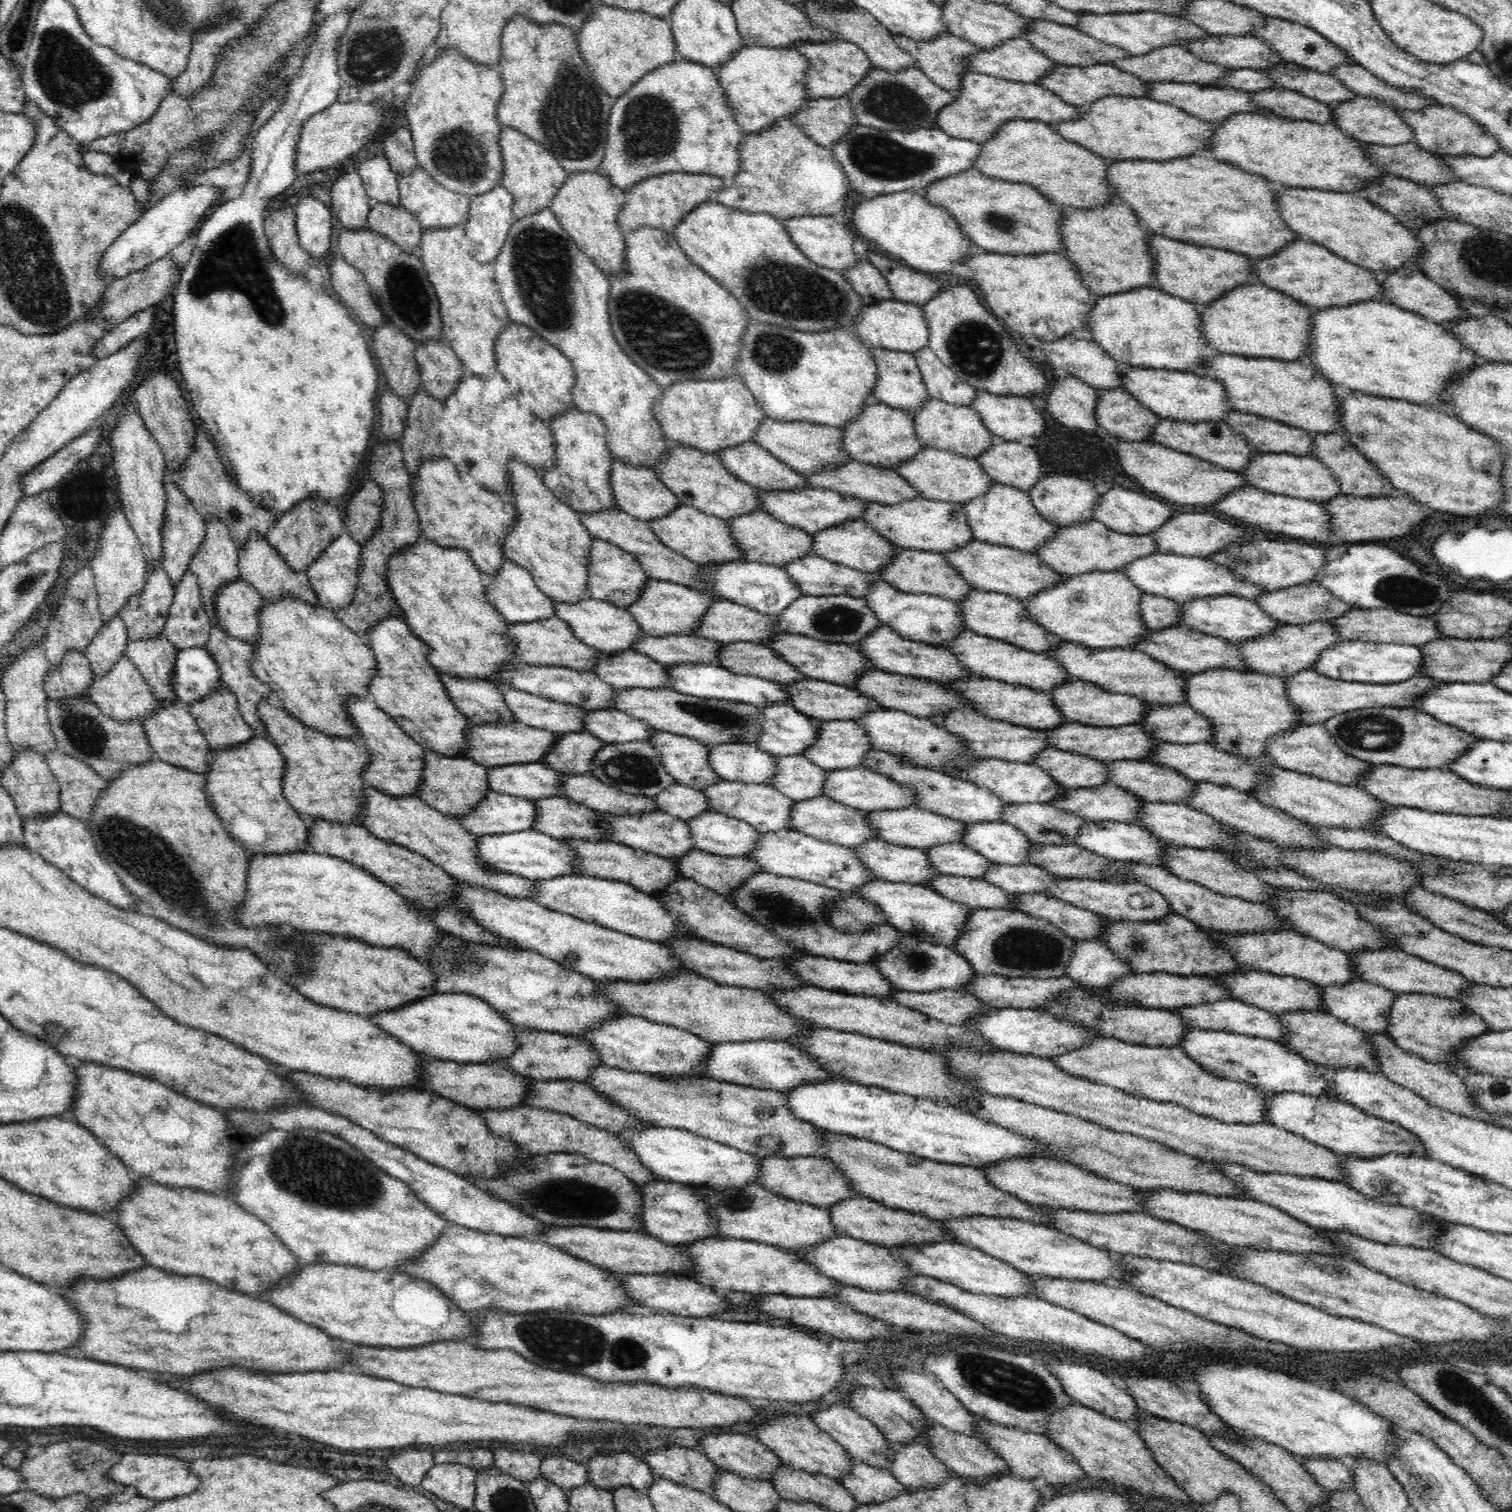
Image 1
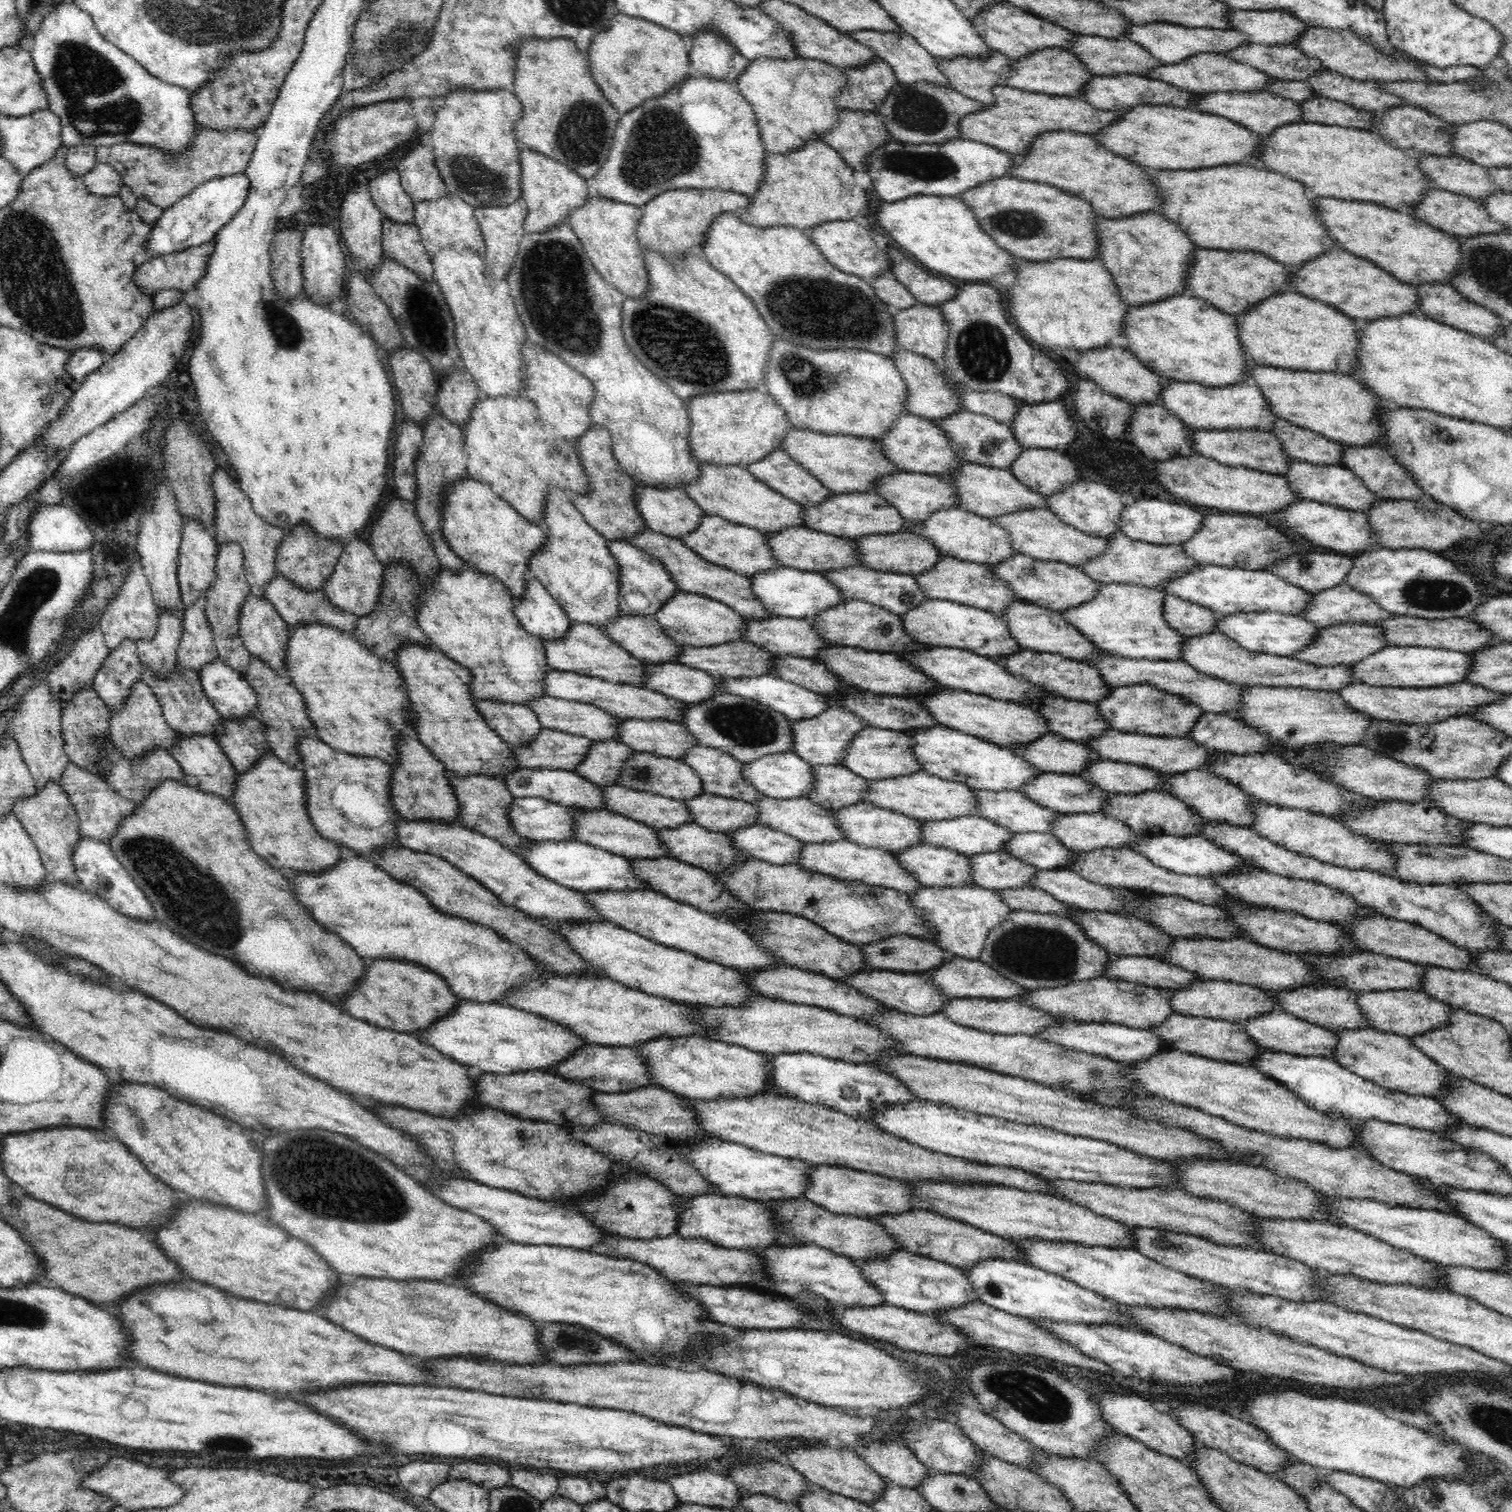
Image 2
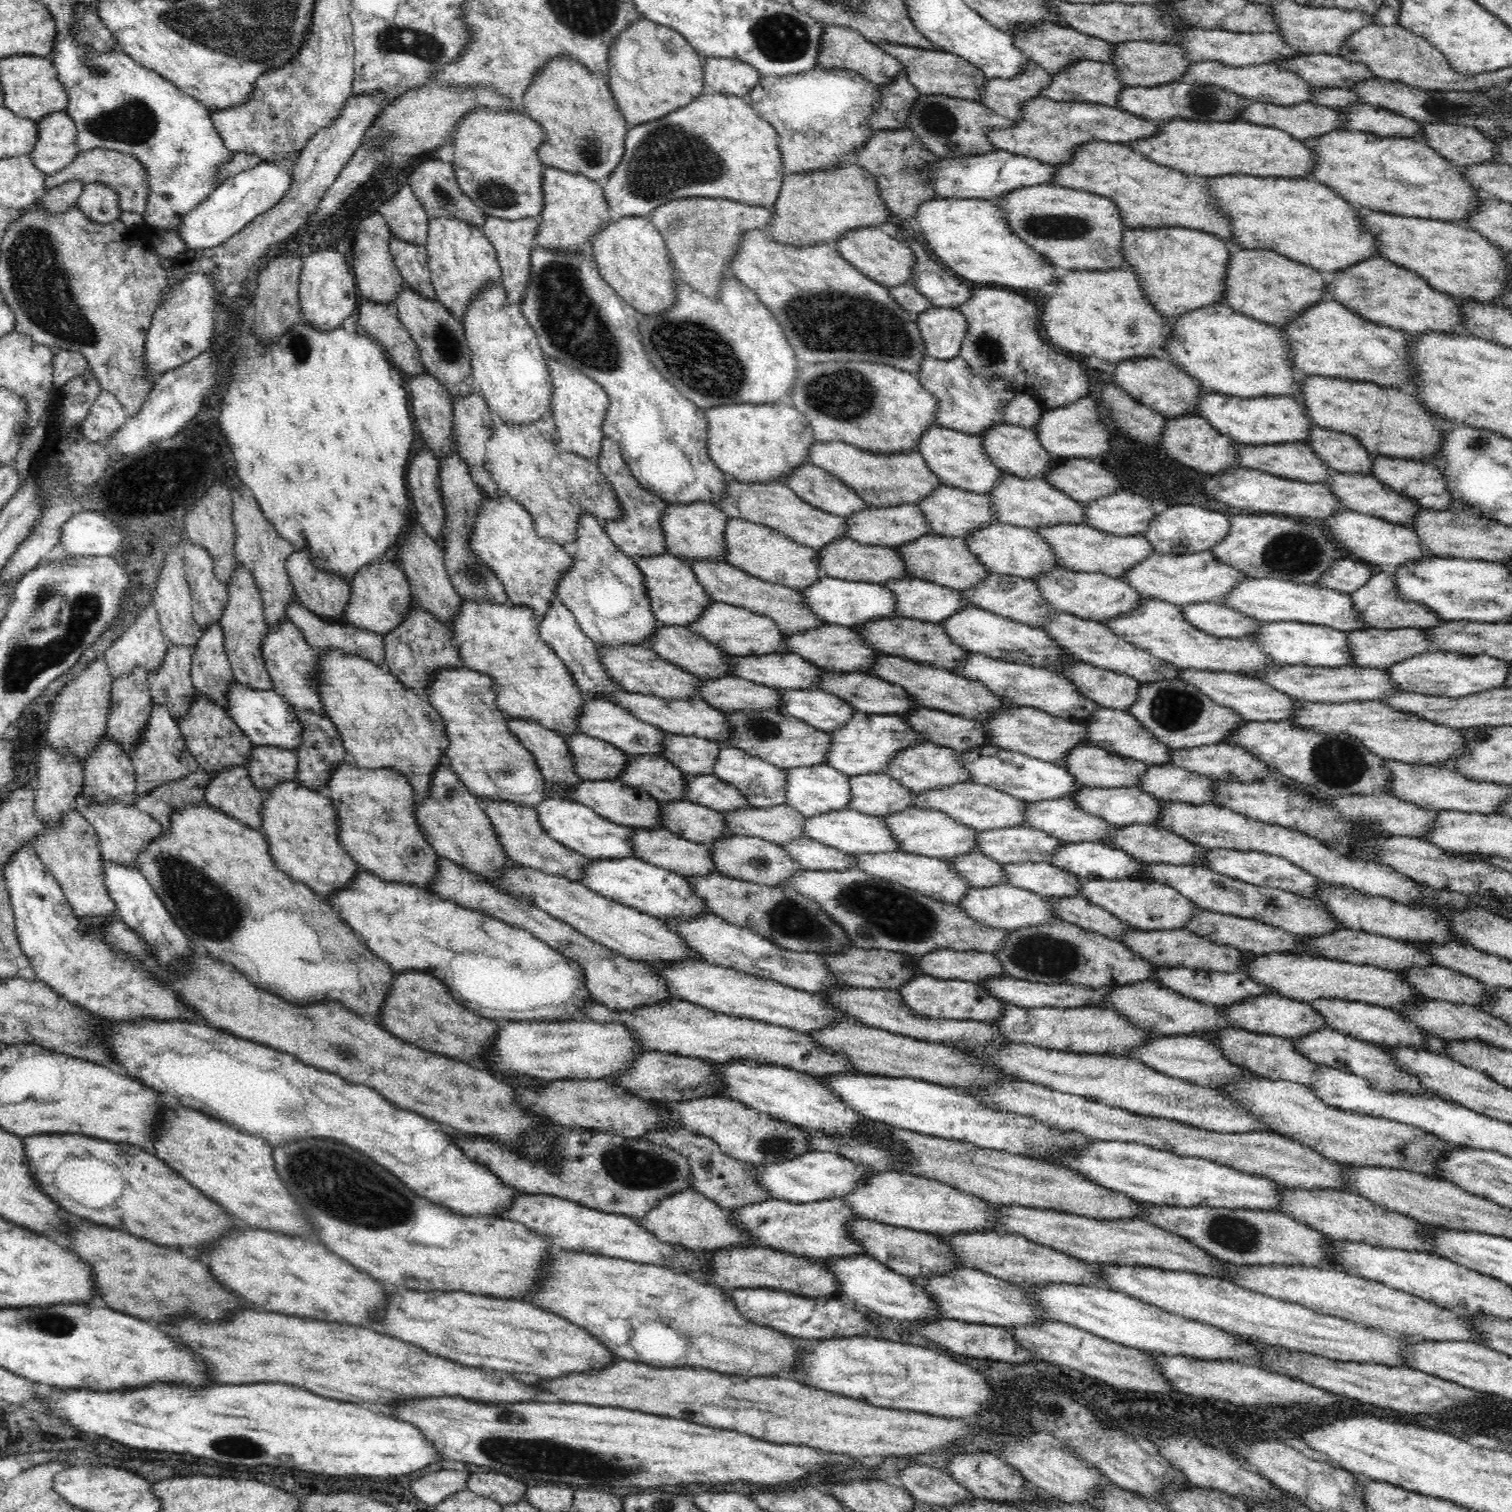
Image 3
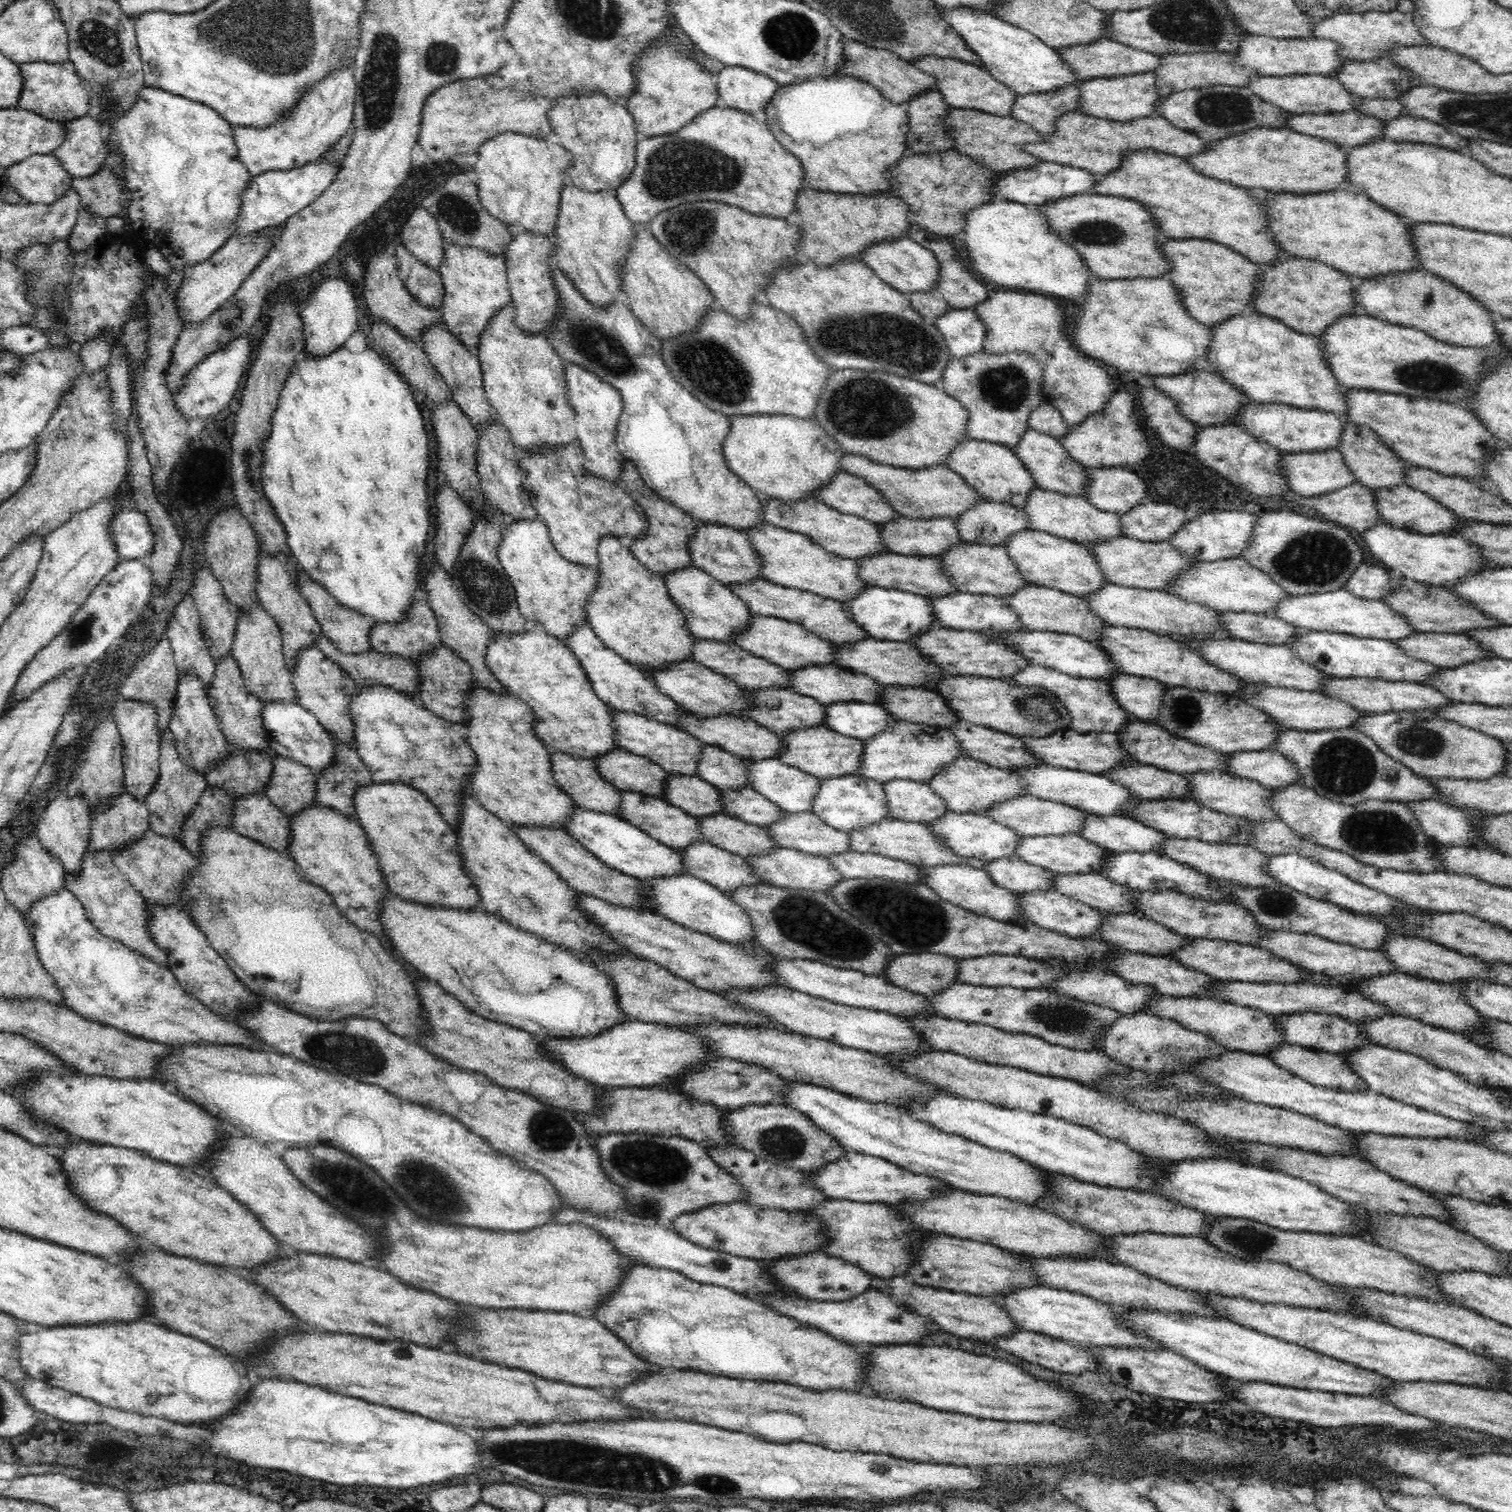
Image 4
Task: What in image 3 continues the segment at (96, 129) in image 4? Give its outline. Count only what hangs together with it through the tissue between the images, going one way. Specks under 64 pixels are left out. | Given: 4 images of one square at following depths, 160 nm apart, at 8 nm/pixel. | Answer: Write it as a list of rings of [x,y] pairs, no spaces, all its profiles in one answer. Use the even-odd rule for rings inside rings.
[[[53,112],[37,121],[37,141],[28,156],[44,175],[60,172],[70,166],[80,148],[75,144],[77,130],[65,112]]]

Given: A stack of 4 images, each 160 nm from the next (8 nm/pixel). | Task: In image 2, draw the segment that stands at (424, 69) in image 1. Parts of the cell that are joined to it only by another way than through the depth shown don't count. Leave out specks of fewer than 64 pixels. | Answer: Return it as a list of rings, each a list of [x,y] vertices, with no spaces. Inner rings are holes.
[[[454,89],[439,98],[433,124],[425,132],[425,140],[434,152],[434,165],[450,193],[458,195],[473,207],[506,206],[521,198],[520,146],[514,134],[515,122],[521,117],[522,103],[506,89]]]

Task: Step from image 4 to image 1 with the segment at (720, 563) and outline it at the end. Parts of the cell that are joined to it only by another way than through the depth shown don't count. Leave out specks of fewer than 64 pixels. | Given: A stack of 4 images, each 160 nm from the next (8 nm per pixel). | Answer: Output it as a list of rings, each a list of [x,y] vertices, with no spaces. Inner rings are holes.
[[[616,457],[610,469],[611,489],[614,492],[614,501],[623,512],[644,522],[668,516],[680,502],[674,493],[659,481],[657,474],[646,467],[632,466]]]

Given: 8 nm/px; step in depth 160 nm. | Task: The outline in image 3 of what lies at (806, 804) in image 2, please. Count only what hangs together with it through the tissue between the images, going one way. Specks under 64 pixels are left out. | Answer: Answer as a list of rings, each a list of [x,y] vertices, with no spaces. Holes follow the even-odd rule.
[[[833,810],[829,813],[804,817],[803,829],[805,836],[808,838],[812,838],[812,840],[818,841],[824,846],[848,853],[850,856],[855,856],[856,854],[878,854],[878,852],[900,852],[900,843],[896,843],[896,841],[894,841],[894,837],[891,835],[891,828],[887,828],[883,818],[862,814],[855,810]]]

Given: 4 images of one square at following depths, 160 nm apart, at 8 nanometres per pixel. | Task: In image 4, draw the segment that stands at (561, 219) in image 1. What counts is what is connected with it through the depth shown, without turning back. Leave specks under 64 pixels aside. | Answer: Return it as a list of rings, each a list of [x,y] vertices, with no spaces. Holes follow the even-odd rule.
[[[647,225],[635,227],[631,251],[621,264],[621,289],[628,306],[659,340],[695,331],[703,314],[708,309],[718,308],[712,293],[686,265],[664,248]]]

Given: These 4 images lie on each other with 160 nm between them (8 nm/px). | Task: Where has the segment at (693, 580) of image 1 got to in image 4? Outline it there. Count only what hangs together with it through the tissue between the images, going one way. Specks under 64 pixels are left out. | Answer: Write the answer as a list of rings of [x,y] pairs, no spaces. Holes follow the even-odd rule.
[[[764,577],[727,587],[744,601],[751,614],[771,616],[798,623],[808,632],[813,632],[826,641],[832,641],[838,647],[842,644],[848,644],[848,642],[860,642],[860,640],[866,640],[870,637],[867,632],[861,629],[859,624],[854,622],[849,610],[840,601],[824,598],[808,591],[777,585]]]

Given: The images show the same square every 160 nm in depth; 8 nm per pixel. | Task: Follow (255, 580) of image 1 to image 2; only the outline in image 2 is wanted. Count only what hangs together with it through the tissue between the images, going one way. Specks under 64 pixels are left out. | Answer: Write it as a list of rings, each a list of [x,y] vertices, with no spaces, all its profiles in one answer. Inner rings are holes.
[[[278,572],[263,588],[263,596],[275,606],[278,614],[290,627],[299,625],[300,623],[322,622],[332,627],[338,627],[338,629],[342,629],[356,636],[353,634],[353,630],[360,620],[360,617],[334,606],[320,589],[306,591],[302,589],[302,587],[298,588],[298,585],[295,585],[292,581],[286,579],[282,573]]]

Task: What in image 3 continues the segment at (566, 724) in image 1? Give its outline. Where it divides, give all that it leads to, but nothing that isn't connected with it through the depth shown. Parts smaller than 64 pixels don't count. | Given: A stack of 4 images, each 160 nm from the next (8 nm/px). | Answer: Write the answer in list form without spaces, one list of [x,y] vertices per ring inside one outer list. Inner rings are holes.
[[[586,696],[582,703],[581,713],[577,718],[579,732],[588,736],[599,738],[604,742],[614,745],[626,755],[658,755],[663,756],[661,744],[665,736],[657,726],[652,726],[648,722],[636,720],[624,707],[620,707],[614,702],[602,701],[592,696]]]

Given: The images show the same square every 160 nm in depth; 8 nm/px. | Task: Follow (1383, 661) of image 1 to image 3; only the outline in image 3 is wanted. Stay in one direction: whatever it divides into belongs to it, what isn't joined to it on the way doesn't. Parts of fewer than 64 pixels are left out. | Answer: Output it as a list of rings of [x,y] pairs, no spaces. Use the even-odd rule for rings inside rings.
[[[1434,650],[1395,662],[1386,671],[1391,681],[1401,690],[1430,696],[1462,698],[1477,692],[1508,687],[1505,686],[1505,680],[1511,671],[1511,663],[1486,654],[1468,655]]]

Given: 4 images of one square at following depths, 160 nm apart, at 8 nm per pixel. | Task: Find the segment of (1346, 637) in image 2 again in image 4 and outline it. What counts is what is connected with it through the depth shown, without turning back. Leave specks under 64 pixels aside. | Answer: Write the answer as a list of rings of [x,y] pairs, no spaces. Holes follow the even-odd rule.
[[[1420,632],[1394,641],[1403,653],[1414,660],[1440,667],[1457,667],[1472,661],[1496,657],[1478,645],[1467,633]]]

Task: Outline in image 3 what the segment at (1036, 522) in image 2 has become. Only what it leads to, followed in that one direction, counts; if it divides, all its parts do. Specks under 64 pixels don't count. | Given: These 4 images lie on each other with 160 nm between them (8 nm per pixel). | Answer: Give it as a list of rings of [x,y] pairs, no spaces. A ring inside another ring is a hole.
[[[1083,524],[1044,525],[1036,527],[1035,532],[1051,546],[1064,569],[1102,573],[1117,579],[1146,555],[1156,551],[1143,534],[1118,536]]]

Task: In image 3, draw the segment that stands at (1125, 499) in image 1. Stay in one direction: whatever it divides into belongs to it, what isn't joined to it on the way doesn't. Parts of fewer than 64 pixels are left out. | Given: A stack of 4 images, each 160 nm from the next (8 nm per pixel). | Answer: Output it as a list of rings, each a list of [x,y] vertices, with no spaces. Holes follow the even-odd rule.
[[[1172,506],[1154,515],[1143,535],[1156,551],[1164,554],[1208,551],[1227,535],[1227,530],[1230,530],[1229,518],[1220,511],[1205,510],[1198,506]]]

